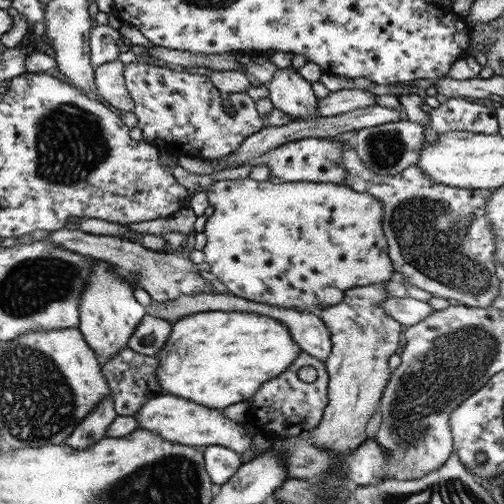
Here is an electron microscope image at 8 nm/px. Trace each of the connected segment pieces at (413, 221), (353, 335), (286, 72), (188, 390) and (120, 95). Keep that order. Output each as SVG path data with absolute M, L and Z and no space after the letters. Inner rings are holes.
M346 139L341 142L341 165L345 169L345 182L353 191L365 193L381 201L383 206L383 235L386 239L388 257L397 280L400 278L409 286L429 292L431 296L457 300L473 308L487 308L497 295L499 281L495 277L493 262L494 241L490 225L484 214L484 191L480 189L457 188L431 181L421 167L412 164L394 175L379 175L365 168L365 163L355 154Z
M384 284L347 289L341 302L325 306L318 316L330 334L330 354L324 362L329 378L327 406L319 423L307 433L311 446L335 456L351 454L367 439L367 422L392 373L387 367L387 358L396 354L402 344L401 324L379 308L379 302L389 297Z
M291 67L277 69L266 82L272 108L289 115L291 120L305 121L317 116L317 99L305 81Z
M247 311L196 312L171 323L168 340L156 355L159 366L155 368L155 377L162 394L169 393L207 408L221 410L245 401L245 398L255 394L263 382L275 378L281 372L285 373L299 352L299 346L291 339L287 325L269 316Z
M118 59L105 62L94 69L95 90L108 107L133 112L133 102L124 85L124 65Z

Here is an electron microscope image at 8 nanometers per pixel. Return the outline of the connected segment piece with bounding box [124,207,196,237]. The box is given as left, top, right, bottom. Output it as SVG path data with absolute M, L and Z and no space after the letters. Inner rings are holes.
M188 207L179 209L173 215L166 218L149 220L148 222L135 222L134 224L125 224L129 231L135 233L143 233L149 235L160 236L162 233L169 233L169 231L177 231L187 237L188 233L193 233L193 223L196 220L195 214Z

